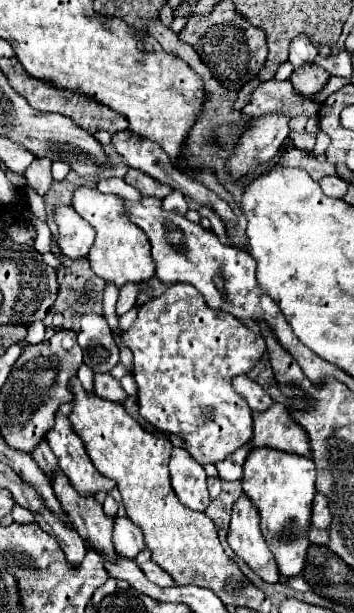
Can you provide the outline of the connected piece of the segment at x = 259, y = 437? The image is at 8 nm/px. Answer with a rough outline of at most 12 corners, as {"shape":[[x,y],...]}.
{"shape":[[283,404],[253,414],[253,446],[311,456]]}

